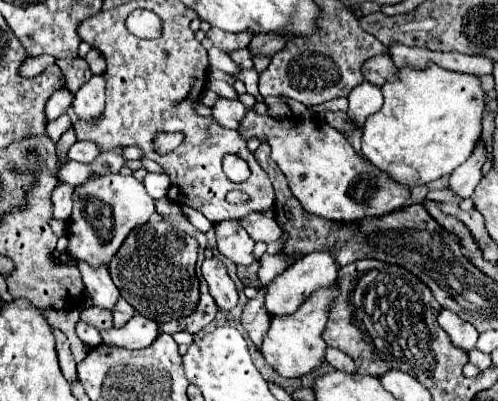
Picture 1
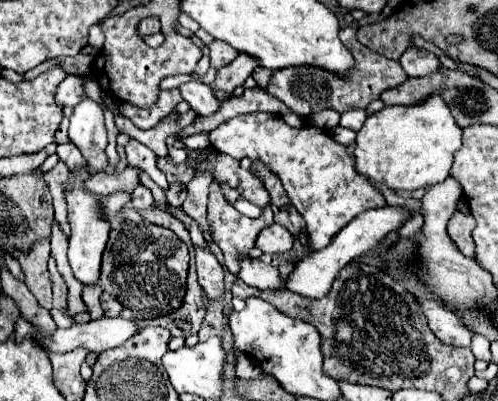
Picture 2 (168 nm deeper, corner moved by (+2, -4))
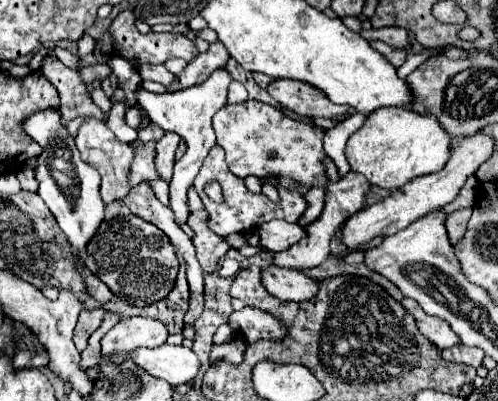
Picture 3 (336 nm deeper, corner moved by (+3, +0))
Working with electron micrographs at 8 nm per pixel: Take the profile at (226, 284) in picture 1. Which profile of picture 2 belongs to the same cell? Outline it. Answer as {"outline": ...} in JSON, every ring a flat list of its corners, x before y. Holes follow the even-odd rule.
{"outline":[[199,250,195,252,197,258,197,276,199,276,199,284,205,290,209,300,215,300,223,294,223,268,217,262,217,258,207,252,207,250]]}

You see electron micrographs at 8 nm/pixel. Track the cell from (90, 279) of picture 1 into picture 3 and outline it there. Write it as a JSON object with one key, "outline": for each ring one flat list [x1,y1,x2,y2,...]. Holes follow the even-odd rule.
{"outline":[[48,108,30,114,24,120,22,130,42,146,42,154,38,156,38,164,34,168,34,176,38,180,36,192,54,214,58,226,68,236,68,242,76,248,76,254,84,256,88,240,96,234,100,222,104,220,104,202,98,192,100,176,80,158,74,138,68,134,66,126,62,124,60,110]]}

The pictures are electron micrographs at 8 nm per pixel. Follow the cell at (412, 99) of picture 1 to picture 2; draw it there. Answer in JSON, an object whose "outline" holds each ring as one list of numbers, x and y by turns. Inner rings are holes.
{"outline":[[435,92,435,96,429,96,427,100,415,106,385,106,383,110,371,114,355,138,355,170,367,178,387,184,393,190,413,192,443,182,449,176,455,152,461,146,463,146,463,130,459,128,459,124,455,124,443,96]]}

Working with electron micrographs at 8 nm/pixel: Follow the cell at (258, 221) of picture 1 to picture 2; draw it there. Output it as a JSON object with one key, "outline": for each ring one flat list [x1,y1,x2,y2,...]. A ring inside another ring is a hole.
{"outline":[[273,224,269,228,263,228,255,242,257,248,261,248,267,254,283,254,293,248,293,236,289,230,285,230,279,224]]}

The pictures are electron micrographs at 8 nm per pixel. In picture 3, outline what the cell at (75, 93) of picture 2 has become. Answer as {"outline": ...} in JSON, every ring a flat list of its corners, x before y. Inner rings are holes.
{"outline":[[98,62,94,66,88,66,88,68,80,70,80,76,82,76,84,84,92,84,96,80,104,80,104,78,108,78,108,74,110,74,110,66,106,62]]}

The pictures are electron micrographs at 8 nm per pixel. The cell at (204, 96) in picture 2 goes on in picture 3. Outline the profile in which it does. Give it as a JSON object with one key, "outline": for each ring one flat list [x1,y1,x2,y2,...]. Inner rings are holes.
{"outline":[[142,64,136,68,138,74,142,76,142,80,152,80,152,82,160,82,162,86,170,84,174,74,170,74,164,66,154,66,154,64]]}

